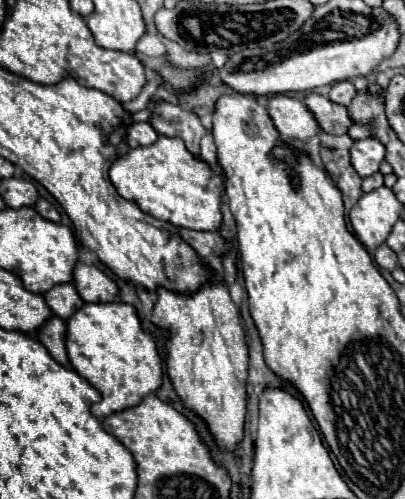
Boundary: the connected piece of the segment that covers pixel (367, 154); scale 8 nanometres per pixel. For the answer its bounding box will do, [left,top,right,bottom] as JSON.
[351,138,385,178]

